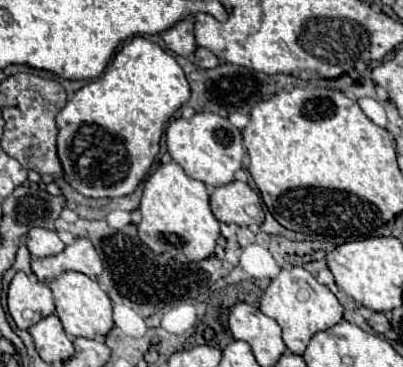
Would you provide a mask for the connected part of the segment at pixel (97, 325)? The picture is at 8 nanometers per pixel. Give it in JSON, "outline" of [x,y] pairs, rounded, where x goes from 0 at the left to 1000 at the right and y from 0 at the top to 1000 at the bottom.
{"outline":[[[156,741],[122,774],[132,807],[136,807],[136,856],[156,877],[156,894],[171,916],[191,921],[241,921],[261,916],[280,894],[275,866],[275,817],[270,807],[246,785],[236,763],[201,741]]]}

